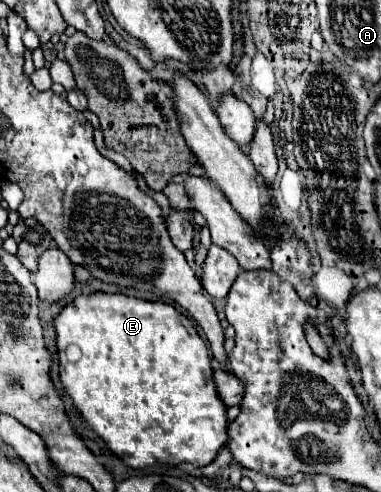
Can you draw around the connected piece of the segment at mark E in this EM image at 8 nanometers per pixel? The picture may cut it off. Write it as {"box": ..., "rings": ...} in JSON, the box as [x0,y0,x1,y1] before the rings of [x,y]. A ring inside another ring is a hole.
{"box":[55,292,229,468],"rings":[[[95,292],[89,296],[79,296],[79,298],[75,298],[73,304],[65,306],[55,320],[55,328],[57,328],[57,346],[59,346],[59,376],[61,376],[65,390],[73,398],[81,416],[85,418],[85,422],[103,438],[103,442],[125,464],[129,464],[131,468],[147,468],[147,466],[153,466],[153,462],[163,462],[163,464],[171,464],[171,466],[177,466],[183,462],[189,462],[193,466],[207,466],[215,460],[219,448],[229,440],[227,408],[221,404],[221,398],[217,396],[217,388],[213,384],[213,368],[211,368],[209,348],[201,340],[193,322],[187,316],[183,316],[173,306],[163,304],[163,302],[147,302],[147,300],[139,300],[139,298],[131,298],[131,296],[123,296],[123,294]]]}

